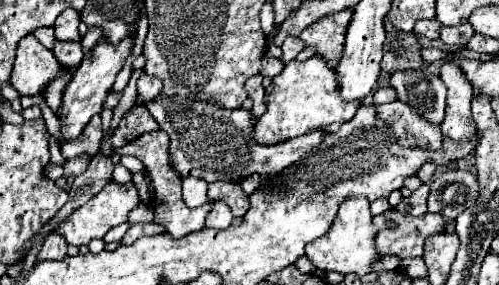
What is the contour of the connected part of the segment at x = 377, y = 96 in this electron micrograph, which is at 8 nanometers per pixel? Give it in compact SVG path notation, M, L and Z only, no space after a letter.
M380 87L380 89L376 89L376 93L374 93L372 99L374 99L374 105L380 105L380 103L392 103L398 97L396 97L396 93L394 93L392 87Z

